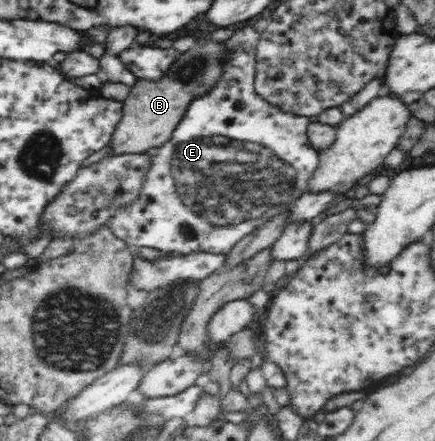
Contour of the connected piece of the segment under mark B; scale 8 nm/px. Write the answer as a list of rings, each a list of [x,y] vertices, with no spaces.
[[[196,42],[189,52],[179,56],[179,60],[161,80],[139,79],[125,100],[124,118],[115,125],[109,140],[110,152],[116,155],[141,155],[146,150],[163,146],[185,117],[189,105],[218,84],[228,51],[219,42]]]

